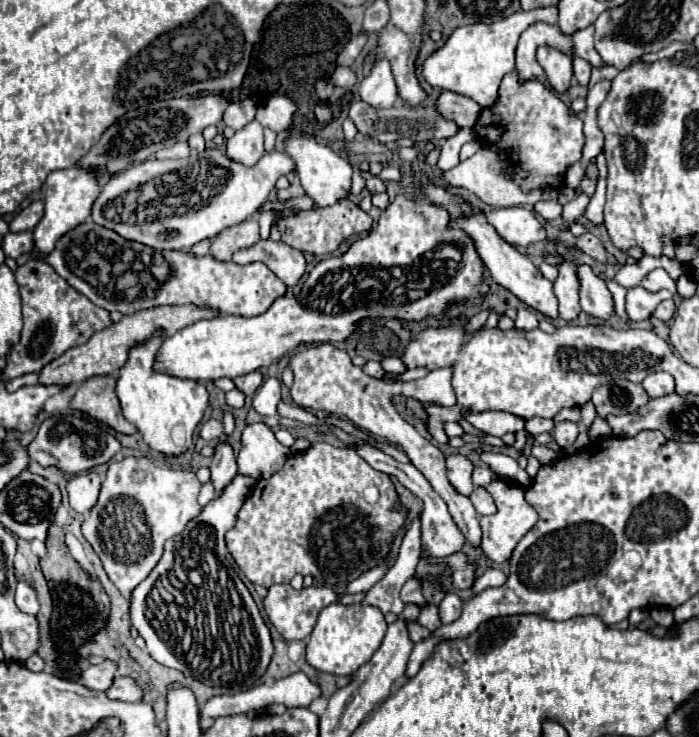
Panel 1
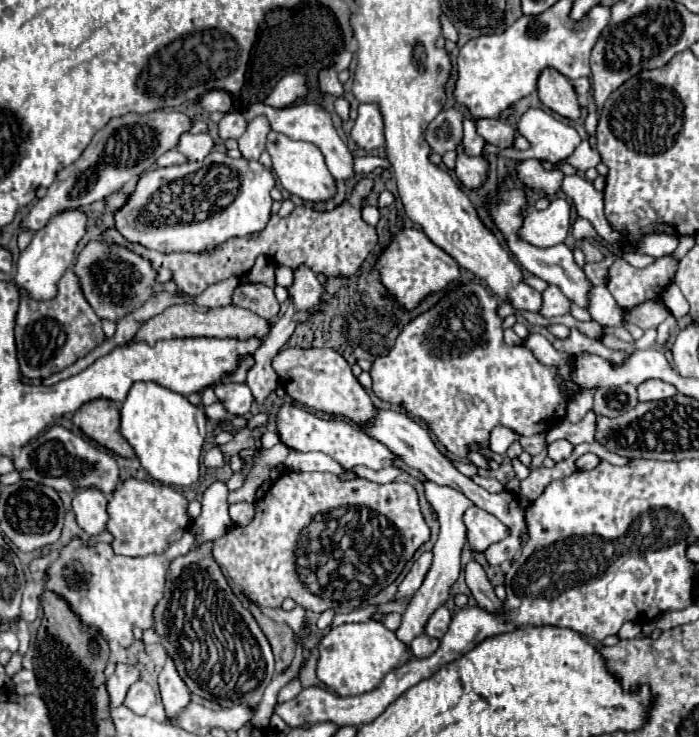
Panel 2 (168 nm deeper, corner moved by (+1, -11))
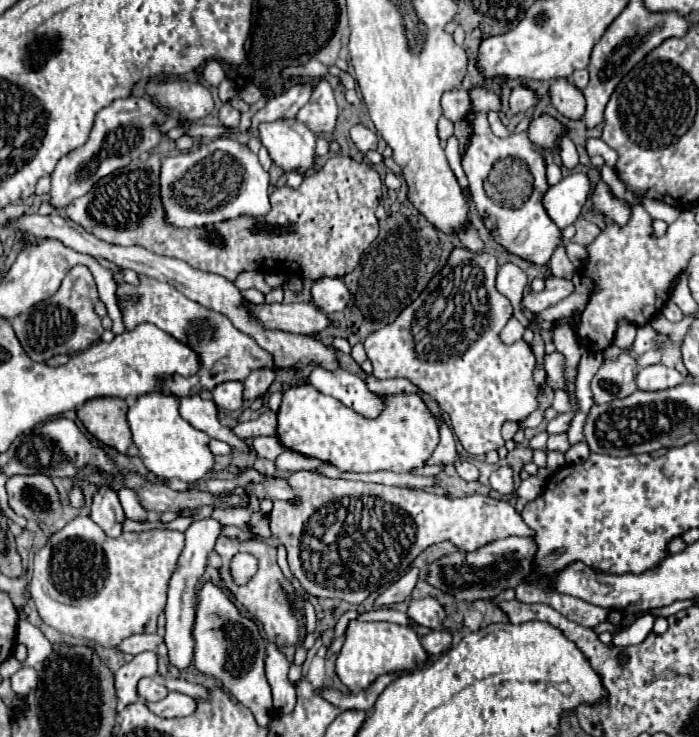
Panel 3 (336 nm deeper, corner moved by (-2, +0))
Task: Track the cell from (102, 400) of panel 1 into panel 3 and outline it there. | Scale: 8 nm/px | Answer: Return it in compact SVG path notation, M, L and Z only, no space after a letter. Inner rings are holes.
M92 398L78 408L78 418L86 430L100 442L116 448L126 456L138 456L126 422L128 404L122 398Z

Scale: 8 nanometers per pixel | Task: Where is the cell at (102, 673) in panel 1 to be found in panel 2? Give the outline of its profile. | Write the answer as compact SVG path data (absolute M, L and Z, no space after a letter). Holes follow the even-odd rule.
M117 665L117 671L107 679L107 691L113 707L121 707L129 687L139 679L139 669L135 665Z

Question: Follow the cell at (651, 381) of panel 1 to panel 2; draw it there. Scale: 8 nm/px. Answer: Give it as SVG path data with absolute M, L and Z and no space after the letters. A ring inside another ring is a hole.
M649 379L637 387L639 401L657 401L657 399L667 399L677 393L677 389L665 381L659 379Z

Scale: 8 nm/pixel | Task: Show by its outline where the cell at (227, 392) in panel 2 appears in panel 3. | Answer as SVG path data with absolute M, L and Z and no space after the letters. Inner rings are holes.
M238 380L232 382L222 382L218 384L214 390L214 402L218 404L218 408L222 410L240 410L244 404L244 384Z

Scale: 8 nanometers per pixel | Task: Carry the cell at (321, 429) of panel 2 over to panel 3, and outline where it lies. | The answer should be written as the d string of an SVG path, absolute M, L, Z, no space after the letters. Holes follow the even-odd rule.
M314 386L286 388L278 410L278 438L280 442L304 456L320 458L336 466L338 470L352 472L410 472L422 466L438 444L438 426L428 412L426 404L416 394L386 396L386 404L394 404L394 410L386 410L376 420L364 420L350 408L344 408L336 398L318 392Z

